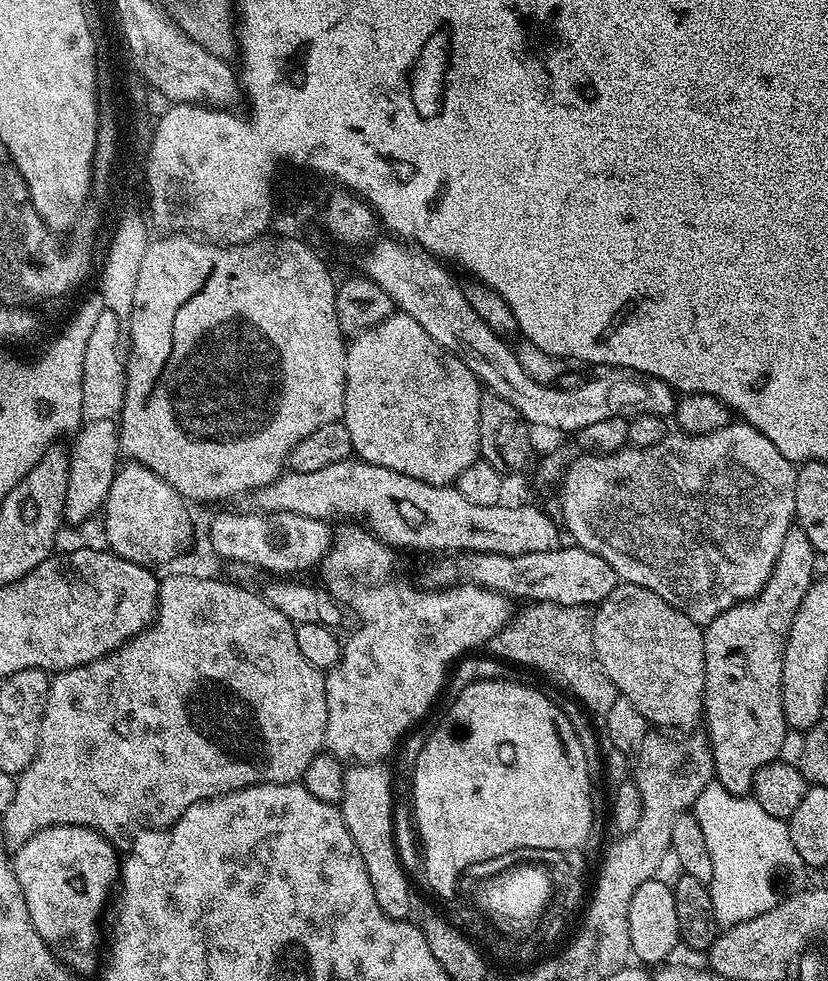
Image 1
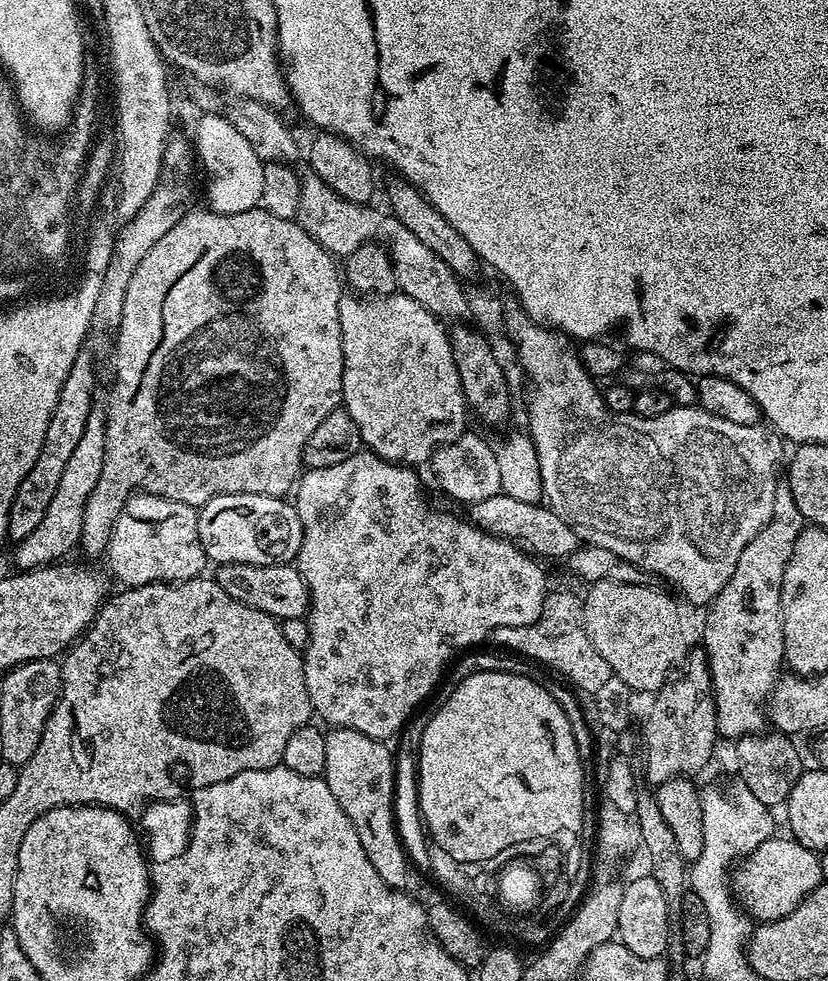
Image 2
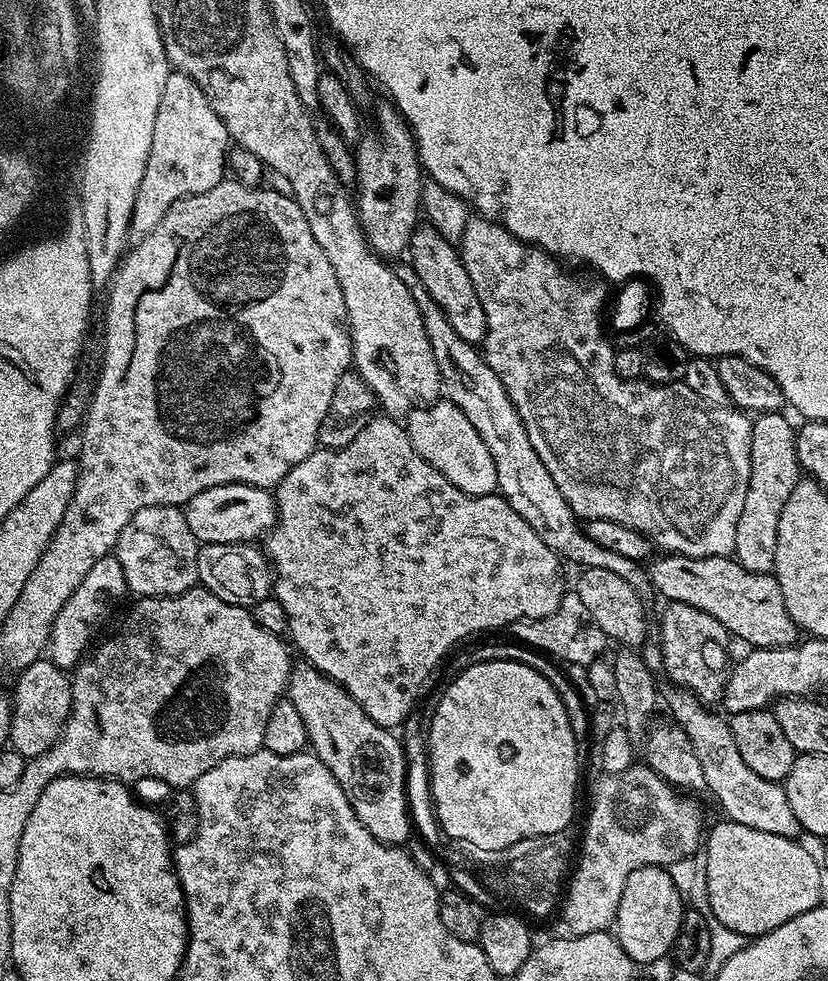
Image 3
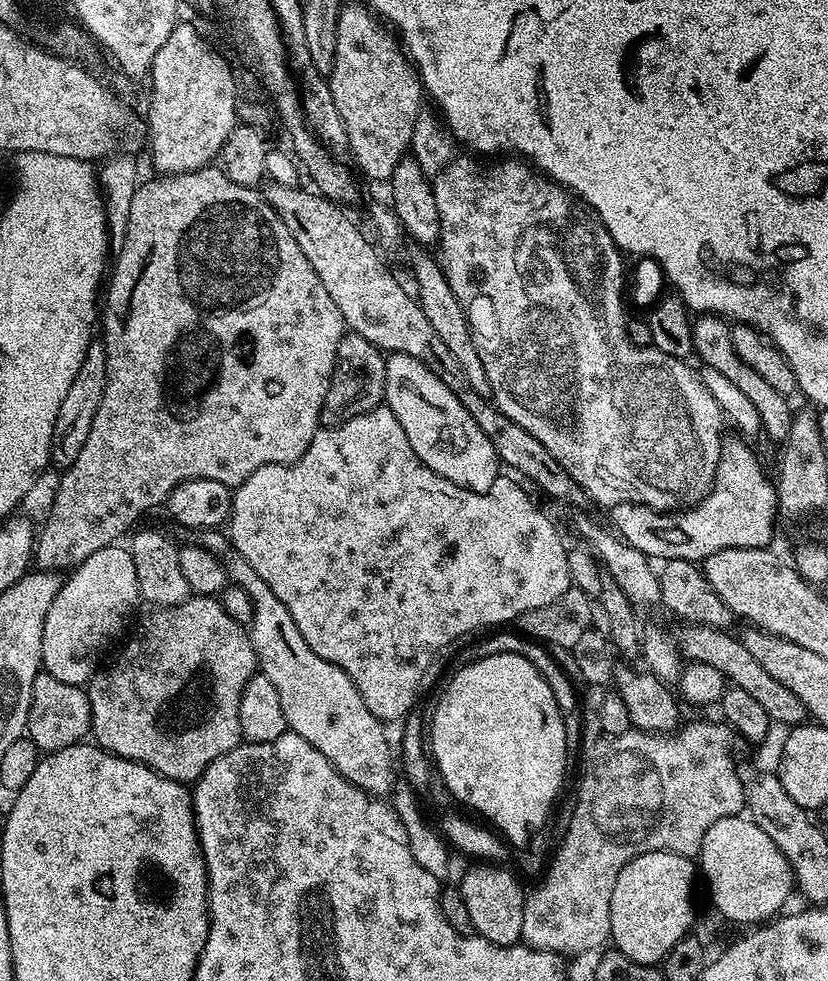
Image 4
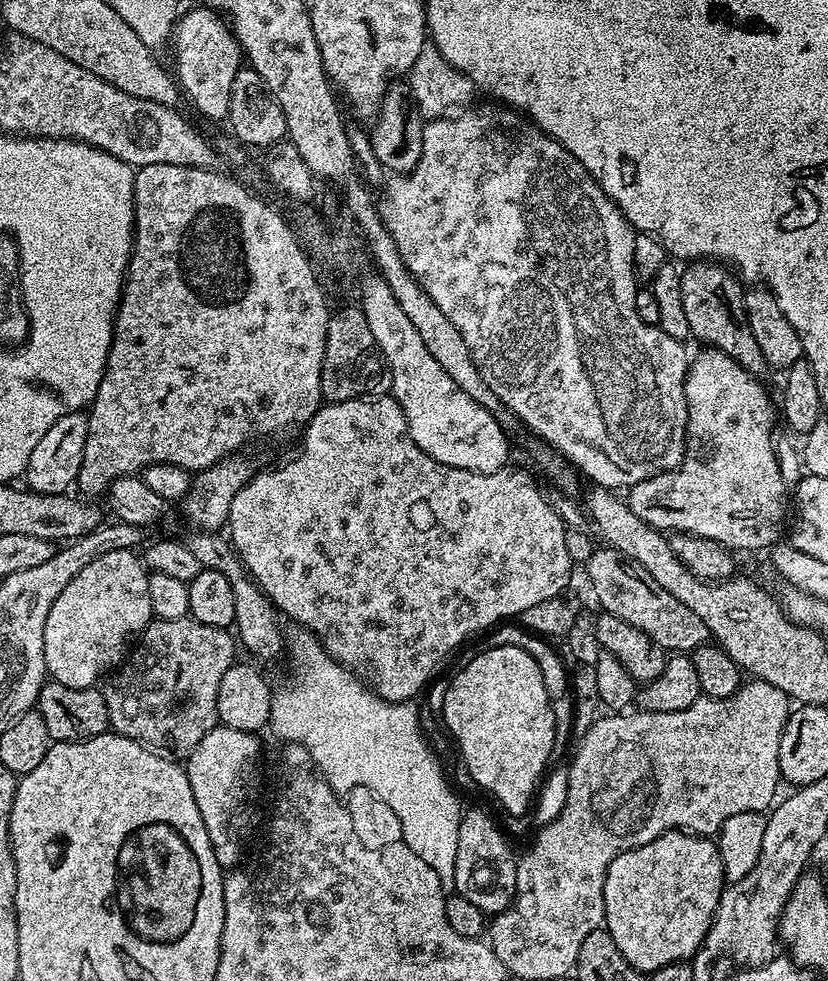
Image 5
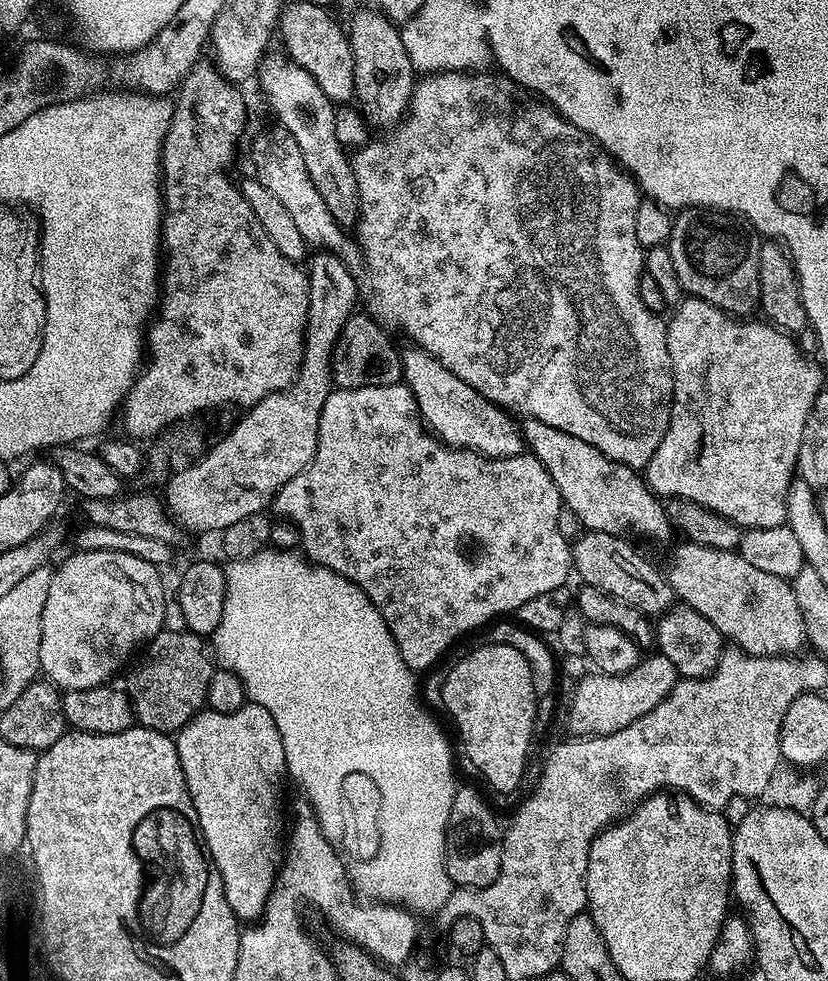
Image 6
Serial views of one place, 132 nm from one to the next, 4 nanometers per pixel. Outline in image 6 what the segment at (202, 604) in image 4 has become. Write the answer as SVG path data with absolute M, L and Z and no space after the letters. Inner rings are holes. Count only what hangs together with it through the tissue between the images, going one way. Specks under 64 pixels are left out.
M162 630L148 641L139 656L140 661L133 666L126 683L133 717L141 728L175 734L205 707L207 687L214 671L209 645L205 637L197 636L194 632Z

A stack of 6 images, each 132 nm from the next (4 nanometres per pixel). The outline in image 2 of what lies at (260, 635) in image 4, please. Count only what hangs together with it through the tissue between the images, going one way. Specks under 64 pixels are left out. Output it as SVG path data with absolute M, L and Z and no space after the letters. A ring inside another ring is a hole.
M332 728L324 732L326 746L325 768L323 770L324 780L330 784L330 794L338 798L338 806L346 814L346 818L354 826L358 840L366 851L366 856L373 863L379 877L386 882L389 888L396 888L400 892L408 893L408 883L404 877L413 865L404 851L404 845L400 841L399 829L396 827L395 815L395 757L388 744L381 740L370 738L368 735L360 734L358 730L349 728Z

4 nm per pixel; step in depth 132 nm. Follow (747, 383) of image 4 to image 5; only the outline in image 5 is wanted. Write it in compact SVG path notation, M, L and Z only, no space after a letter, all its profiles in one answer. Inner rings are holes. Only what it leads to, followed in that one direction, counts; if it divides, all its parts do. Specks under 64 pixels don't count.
M698 260L689 263L681 271L680 281L682 303L686 309L686 318L690 322L692 336L700 339L701 345L716 348L722 354L734 358L734 362L738 362L738 366L742 366L751 376L764 378L770 372L770 367L747 322L744 305L746 288L741 277L723 263Z

